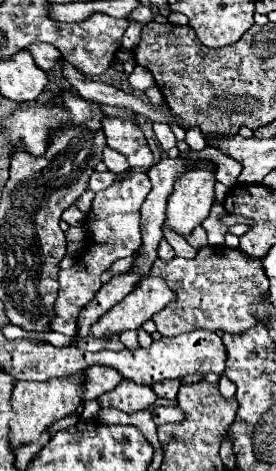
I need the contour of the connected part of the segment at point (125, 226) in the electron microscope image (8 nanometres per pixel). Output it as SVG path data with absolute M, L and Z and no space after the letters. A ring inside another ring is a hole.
M139 172L133 174L113 186L109 186L103 192L97 192L93 206L87 214L87 226L89 226L89 238L85 242L85 252L75 260L75 266L69 270L59 272L59 296L57 296L57 316L53 318L53 330L75 336L77 334L77 318L79 312L95 298L97 290L101 288L99 276L119 258L131 256L141 246L141 204L145 202L147 194L151 190L149 176Z

